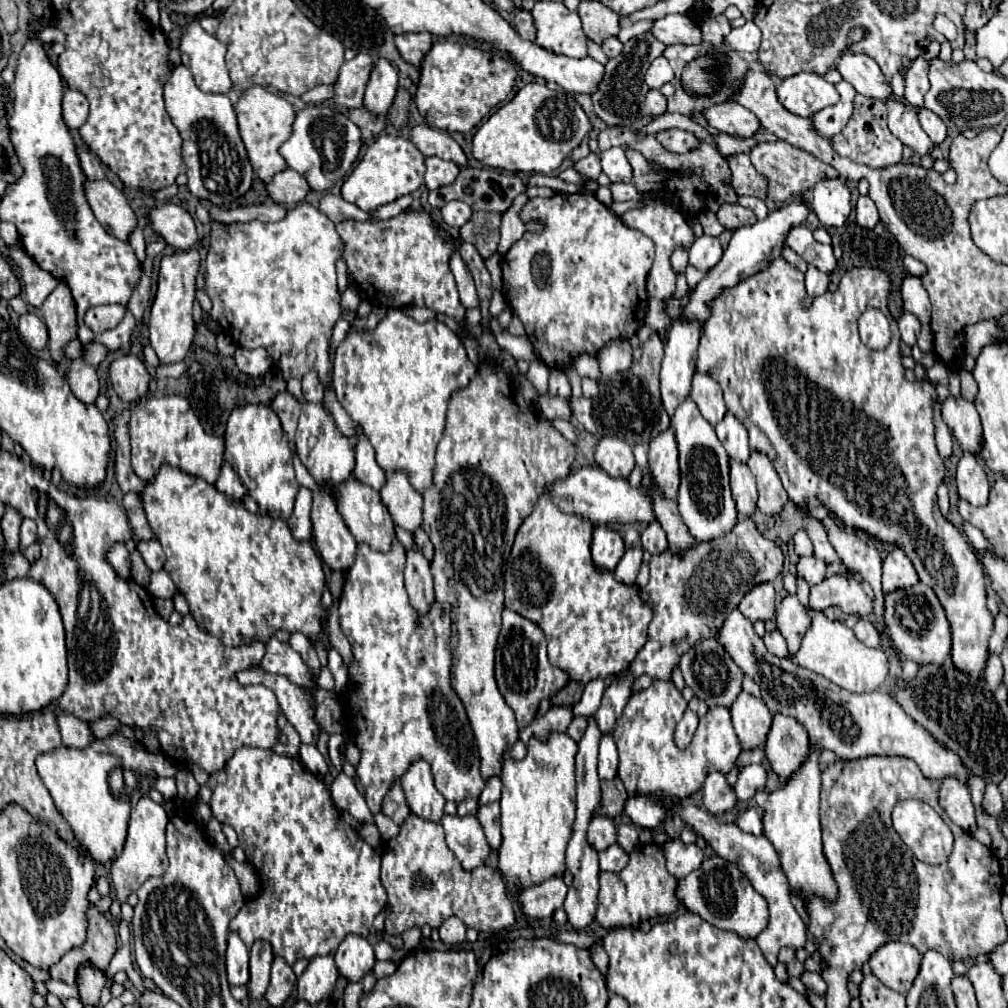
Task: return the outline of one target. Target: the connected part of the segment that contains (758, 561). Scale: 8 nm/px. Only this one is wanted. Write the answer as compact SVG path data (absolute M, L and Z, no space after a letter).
M750 518L738 524L724 536L710 542L700 542L686 552L674 554L670 548L650 560L650 582L640 590L642 602L652 608L652 622L648 626L648 642L632 660L628 670L618 676L632 674L638 678L648 674L652 680L670 680L684 650L696 646L704 638L718 638L720 626L728 612L732 612L744 594L758 584L772 582L784 566L780 546L764 538Z

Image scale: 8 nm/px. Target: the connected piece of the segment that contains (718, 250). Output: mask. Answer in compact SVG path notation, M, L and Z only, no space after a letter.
M700 236L690 246L690 264L702 272L708 272L722 258L722 246L714 236Z

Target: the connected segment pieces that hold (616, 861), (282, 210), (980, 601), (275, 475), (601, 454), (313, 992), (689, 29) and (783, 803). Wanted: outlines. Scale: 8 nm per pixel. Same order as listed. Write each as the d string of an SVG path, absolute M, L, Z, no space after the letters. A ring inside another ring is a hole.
M612 844L610 848L598 852L600 856L600 870L606 872L620 872L628 864L628 854L620 848L620 844Z
M268 202L268 204L260 204L260 206L244 206L244 208L236 208L236 210L222 210L218 206L208 204L210 216L212 220L218 222L250 222L250 220L262 220L262 222L278 222L280 218L284 218L284 214L288 214L286 206Z
M776 258L764 272L754 274L742 282L738 282L734 288L724 288L722 294L710 302L710 318L702 324L702 332L700 332L700 346L698 346L698 360L696 360L696 370L702 374L710 374L724 390L724 400L728 412L736 414L736 418L740 418L742 423L748 430L749 445L752 451L758 451L768 456L772 462L779 478L786 490L788 497L798 508L816 508L816 506L824 506L826 510L830 510L844 526L850 526L854 530L862 530L868 536L872 536L878 542L886 542L886 544L896 544L898 548L902 548L908 558L912 560L920 582L928 584L938 600L942 602L950 628L952 628L952 662L956 666L956 670L964 670L966 674L976 674L982 676L984 674L984 666L988 660L988 638L992 634L992 626L994 626L994 618L988 612L986 603L986 590L984 590L984 568L978 562L978 556L970 550L966 538L960 534L960 530L950 524L942 514L940 508L936 504L936 488L938 484L944 480L944 462L936 450L934 444L934 420L932 420L932 402L936 400L936 390L934 386L924 380L908 381L904 378L904 366L902 366L902 354L900 354L900 332L896 326L896 320L890 316L888 312L888 294L890 294L890 278L886 272L876 270L876 268L862 268L862 274L868 274L866 286L862 282L862 298L860 304L852 306L846 304L844 296L826 292L822 296L816 296L812 300L812 304L806 308L802 306L804 298L806 298L806 288L804 288L804 274L800 270L796 270L794 266L790 266L788 262L784 262L784 258ZM868 308L878 308L886 314L886 318L890 320L890 328L892 328L892 342L884 348L884 350L870 350L868 346L864 346L860 342L858 336L858 318L862 316L862 312L866 312Z
M244 404L230 412L224 432L224 462L232 466L232 470L238 474L244 488L256 500L258 508L264 514L280 520L290 518L298 492L298 482L294 476L288 438L276 412L270 406Z
M602 438L596 446L596 464L612 478L628 478L634 470L634 452L622 438Z
M316 956L298 978L298 998L312 1004L322 1002L332 994L336 980L338 970L334 966L334 956Z
M670 14L656 20L650 28L656 40L664 44L698 44L702 40L700 26L684 14Z
M812 746L808 760L780 790L772 794L756 792L754 800L764 810L764 836L778 852L790 890L804 898L820 896L834 902L838 898L838 886L832 878L828 860L824 858L820 836L820 774L822 772L818 766L818 748Z

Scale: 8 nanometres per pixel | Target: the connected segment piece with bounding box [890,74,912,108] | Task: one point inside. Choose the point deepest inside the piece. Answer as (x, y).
(897, 81)

